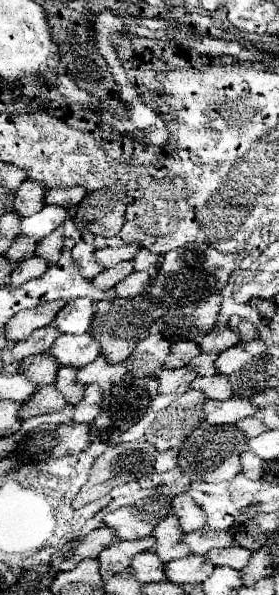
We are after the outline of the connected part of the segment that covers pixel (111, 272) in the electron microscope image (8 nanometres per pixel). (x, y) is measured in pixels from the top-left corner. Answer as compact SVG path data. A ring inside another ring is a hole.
M125 261L125 263L119 263L117 267L111 267L111 269L105 269L105 271L101 271L93 281L91 281L91 285L93 287L97 287L99 291L107 291L107 289L111 289L111 287L115 287L123 277L127 277L129 273L133 271L133 267L131 267L131 261Z

